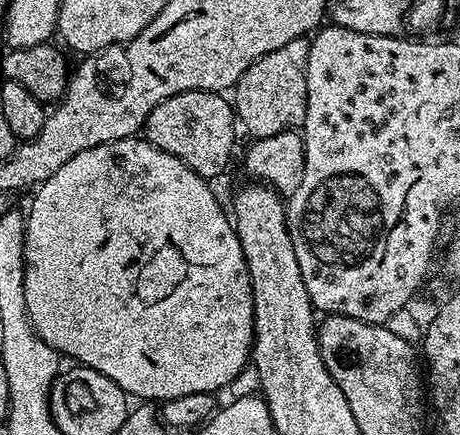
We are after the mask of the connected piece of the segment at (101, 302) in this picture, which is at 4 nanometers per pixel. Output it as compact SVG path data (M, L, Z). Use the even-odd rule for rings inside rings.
M136 136L134 138L126 138L125 140L117 140L109 144L101 144L97 148L85 148L85 152L77 152L77 156L73 156L73 160L61 164L61 168L57 168L57 172L53 172L53 176L49 180L45 180L34 191L35 199L31 202L31 211L26 211L27 231L25 232L25 308L29 312L29 320L33 324L33 328L41 336L41 340L45 340L45 344L49 344L58 350L60 355L67 354L76 363L96 369L97 372L103 373L113 380L113 383L119 385L124 392L135 400L150 400L155 404L162 404L173 400L177 396L193 396L193 392L219 392L219 389L230 387L232 380L249 366L249 359L253 354L253 343L255 340L255 301L251 295L251 281L249 280L249 272L247 265L243 259L243 249L241 248L241 240L237 236L232 219L225 211L219 207L219 202L215 199L215 194L211 191L212 183L208 179L203 178L197 172L193 172L193 168L189 168L181 160L177 160L177 156L169 156L169 152L161 152L161 148L157 148L146 137Z

